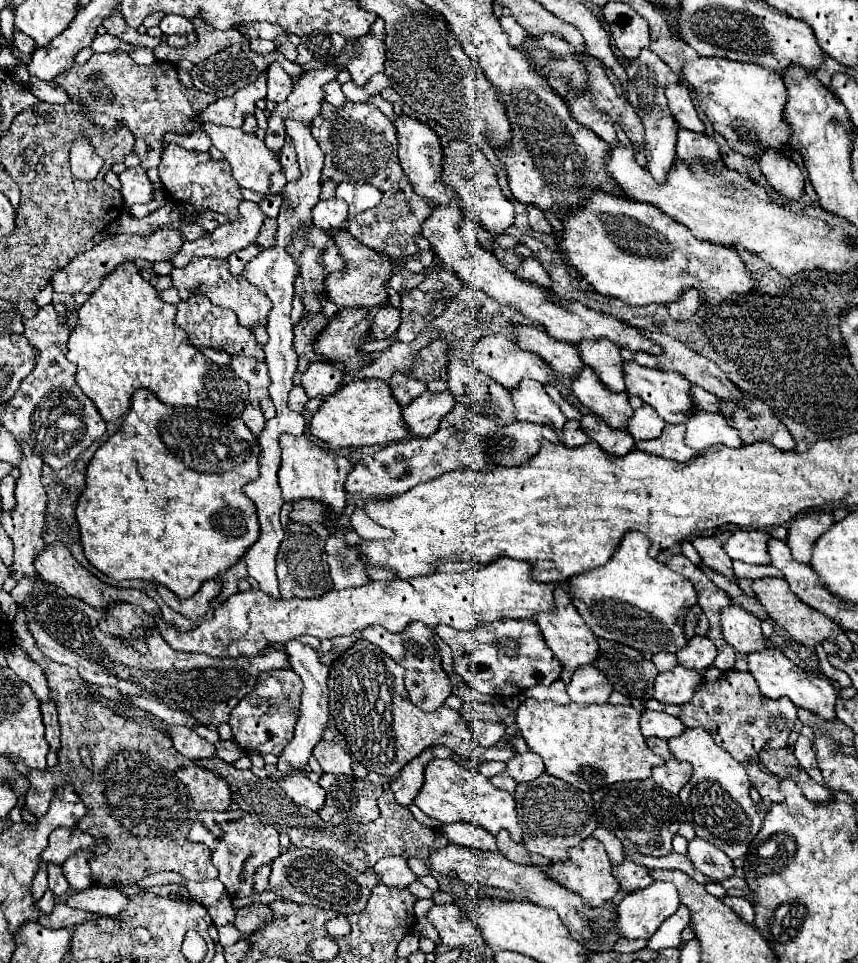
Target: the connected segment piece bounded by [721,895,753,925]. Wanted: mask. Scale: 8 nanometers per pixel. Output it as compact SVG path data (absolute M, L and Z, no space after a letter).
M725 895L721 897L721 901L731 907L743 921L747 921L749 925L753 925L753 907L751 903L745 899L745 897L731 897L731 895Z

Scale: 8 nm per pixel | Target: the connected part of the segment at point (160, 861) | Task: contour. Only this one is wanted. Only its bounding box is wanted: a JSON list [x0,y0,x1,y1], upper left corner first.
[11,609,229,885]

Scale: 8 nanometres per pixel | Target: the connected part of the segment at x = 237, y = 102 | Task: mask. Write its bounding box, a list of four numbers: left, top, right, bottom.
[195,73,267,129]

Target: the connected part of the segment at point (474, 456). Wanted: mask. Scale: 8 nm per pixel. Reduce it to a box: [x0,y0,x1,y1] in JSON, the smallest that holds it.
[345,349,515,539]

